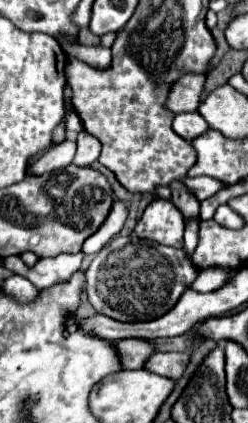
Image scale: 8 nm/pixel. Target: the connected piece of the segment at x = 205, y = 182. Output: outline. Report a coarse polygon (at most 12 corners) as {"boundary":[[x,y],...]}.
{"boundary":[[211,177],[185,179],[199,201],[213,197],[227,185]]}

